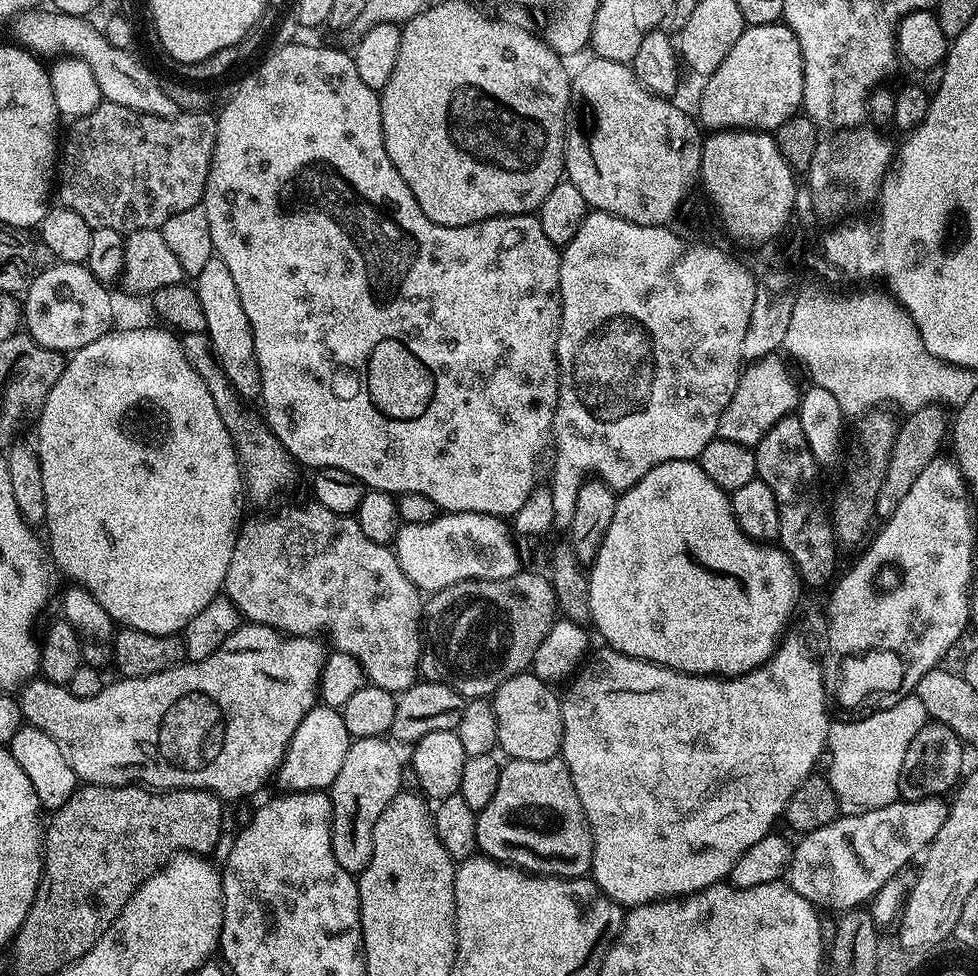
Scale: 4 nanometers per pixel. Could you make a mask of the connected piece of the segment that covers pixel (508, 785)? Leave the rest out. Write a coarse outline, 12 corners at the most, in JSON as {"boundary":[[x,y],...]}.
{"boundary":[[509,759],[477,849],[584,878],[592,828],[563,759]]}

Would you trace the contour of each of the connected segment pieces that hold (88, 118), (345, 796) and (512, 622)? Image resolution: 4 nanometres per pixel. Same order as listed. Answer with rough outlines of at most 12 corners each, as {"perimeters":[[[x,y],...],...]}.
{"perimeters":[[[104,100],[71,121],[59,203],[160,229],[203,201],[211,111]],[[353,739],[332,798],[332,849],[353,874],[400,790],[387,739]],[[547,575],[422,604],[423,679],[488,698],[558,616]]]}

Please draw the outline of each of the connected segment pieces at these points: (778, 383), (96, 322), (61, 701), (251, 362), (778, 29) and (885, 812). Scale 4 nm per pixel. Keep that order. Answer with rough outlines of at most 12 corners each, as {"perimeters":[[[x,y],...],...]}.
{"perimeters":[[[783,355],[751,361],[722,412],[719,439],[754,446],[797,411]],[[84,264],[37,271],[22,324],[71,354],[113,331],[111,291]],[[241,623],[210,658],[24,724],[84,784],[252,796],[317,703],[326,648]],[[226,262],[194,287],[217,365],[237,396],[259,397],[254,334]],[[783,22],[745,27],[703,84],[708,130],[775,130],[801,111]],[[938,796],[803,833],[792,889],[820,910],[867,905],[927,849]]]}

